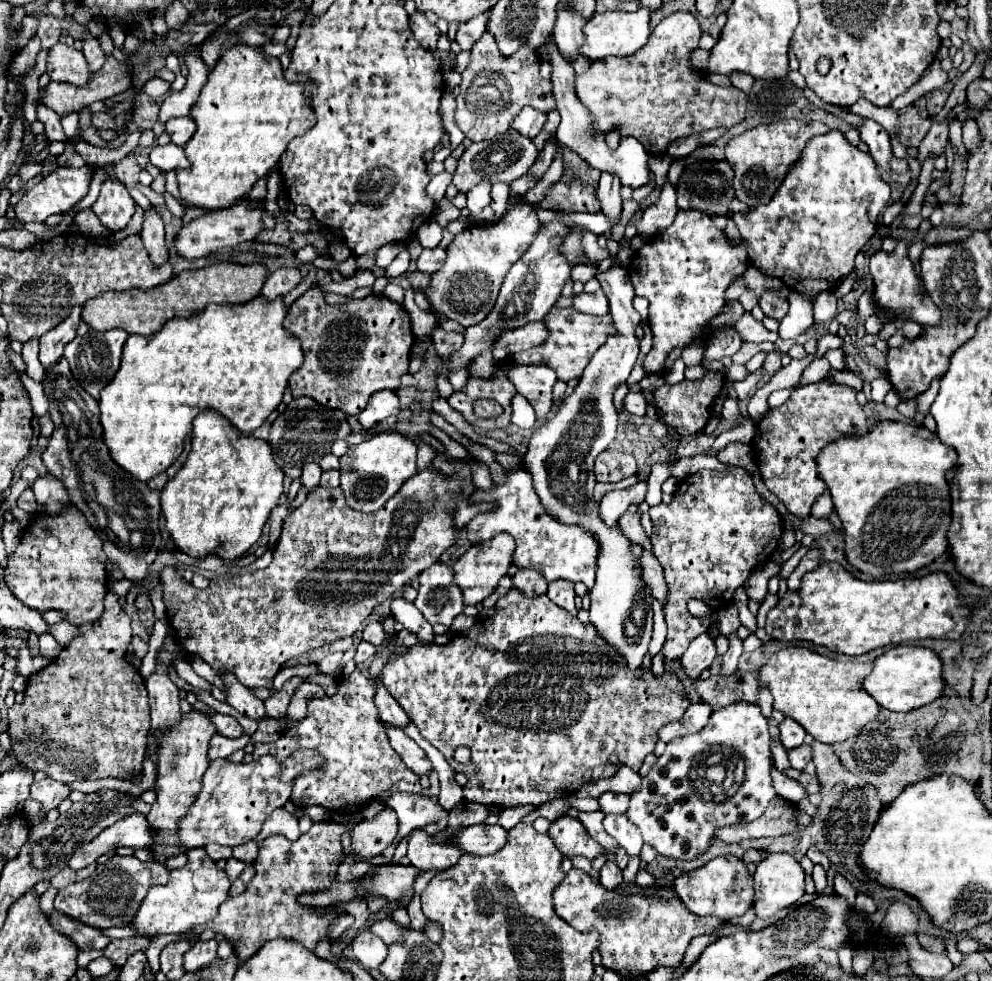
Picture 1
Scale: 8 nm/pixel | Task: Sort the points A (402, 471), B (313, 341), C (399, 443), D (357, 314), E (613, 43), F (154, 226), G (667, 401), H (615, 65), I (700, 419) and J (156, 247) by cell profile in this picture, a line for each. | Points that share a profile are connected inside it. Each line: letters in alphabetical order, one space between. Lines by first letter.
A C
B D
E
F J
G I
H

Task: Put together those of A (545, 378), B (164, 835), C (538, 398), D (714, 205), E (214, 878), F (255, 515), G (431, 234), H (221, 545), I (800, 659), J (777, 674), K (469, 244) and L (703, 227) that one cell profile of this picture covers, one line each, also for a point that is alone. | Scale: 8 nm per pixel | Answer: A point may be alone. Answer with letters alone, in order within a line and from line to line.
A C
B
D
E
F H
G
I J
K
L

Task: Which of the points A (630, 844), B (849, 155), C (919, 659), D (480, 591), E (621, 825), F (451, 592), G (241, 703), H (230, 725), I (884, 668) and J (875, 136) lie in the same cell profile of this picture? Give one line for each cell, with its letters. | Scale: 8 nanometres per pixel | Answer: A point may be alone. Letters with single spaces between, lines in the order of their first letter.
A E
B
C I
D
F
G
H
J

